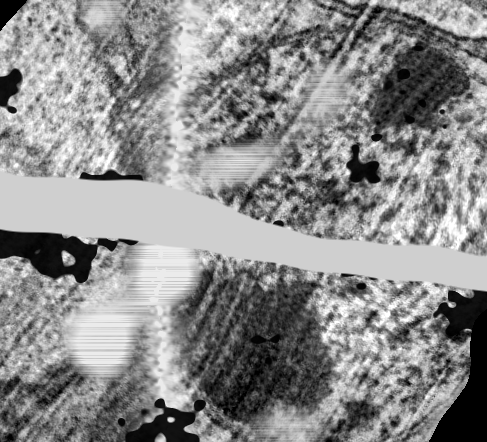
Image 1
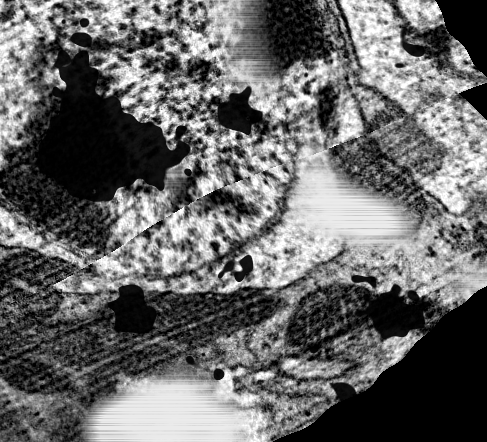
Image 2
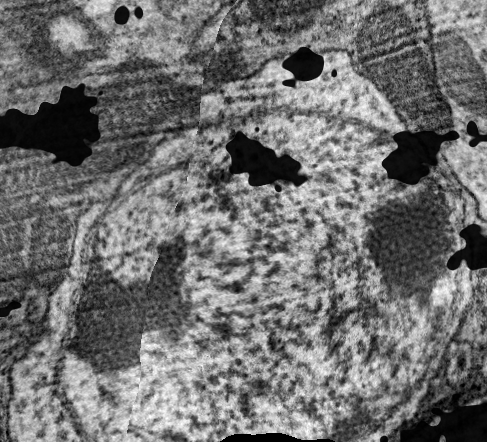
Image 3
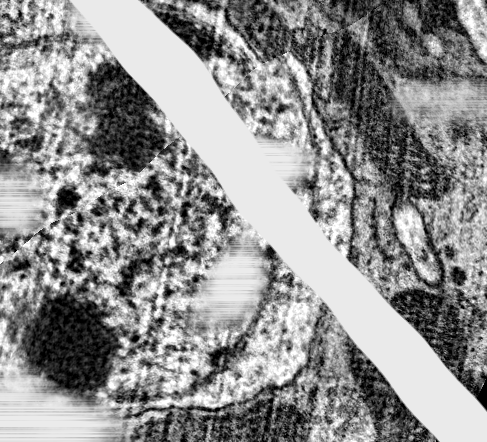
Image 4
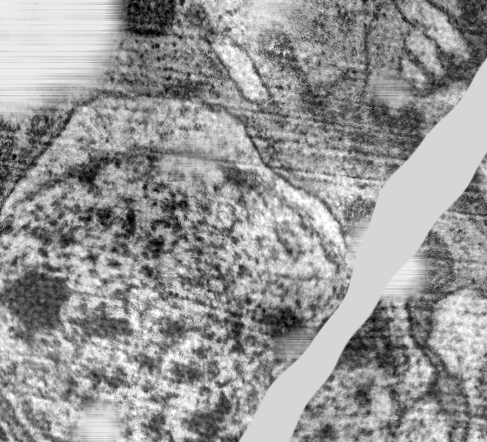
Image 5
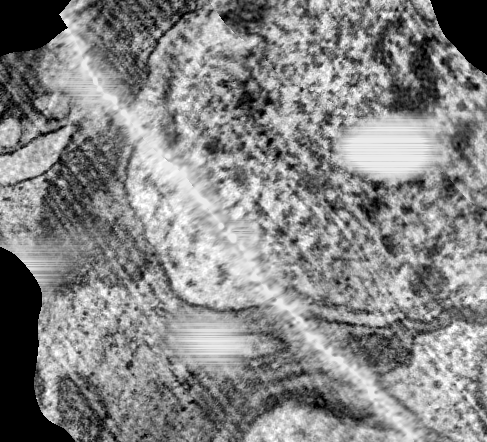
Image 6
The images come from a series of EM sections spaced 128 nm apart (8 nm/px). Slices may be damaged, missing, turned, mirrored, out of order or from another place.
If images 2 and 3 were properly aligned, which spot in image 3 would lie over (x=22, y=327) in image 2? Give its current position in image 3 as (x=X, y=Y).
(x=14, y=215)

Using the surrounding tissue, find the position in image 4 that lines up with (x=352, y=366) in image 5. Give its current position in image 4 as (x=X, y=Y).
(x=113, y=90)

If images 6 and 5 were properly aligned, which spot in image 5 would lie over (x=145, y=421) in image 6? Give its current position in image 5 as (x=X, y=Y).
(x=303, y=12)

